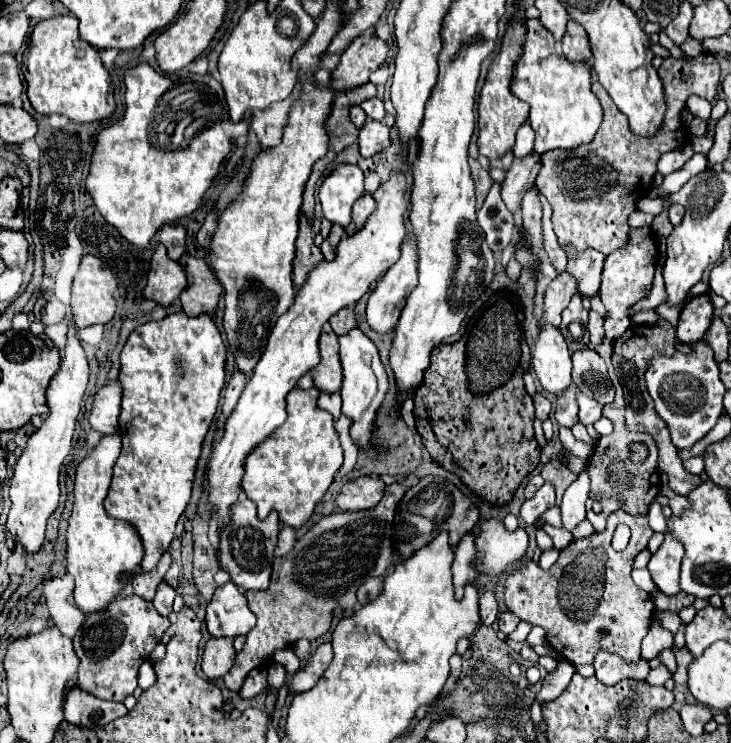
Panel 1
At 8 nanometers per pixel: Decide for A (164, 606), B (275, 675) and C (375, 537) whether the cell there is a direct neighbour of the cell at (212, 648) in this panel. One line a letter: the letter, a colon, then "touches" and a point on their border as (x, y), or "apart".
A: apart
B: apart
C: touches (231, 666)

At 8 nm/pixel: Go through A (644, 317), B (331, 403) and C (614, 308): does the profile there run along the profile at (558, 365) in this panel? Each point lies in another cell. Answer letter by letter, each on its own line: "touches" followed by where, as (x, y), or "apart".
A: apart
B: apart
C: apart

